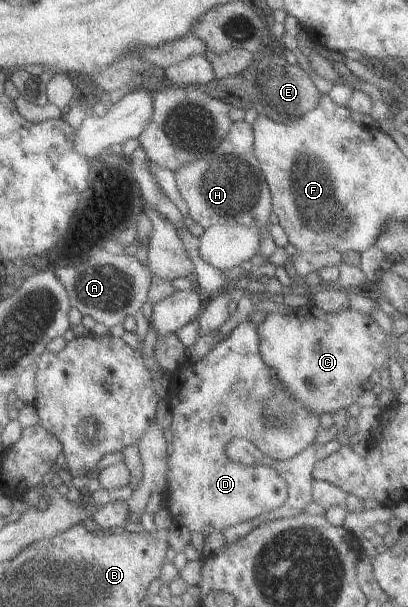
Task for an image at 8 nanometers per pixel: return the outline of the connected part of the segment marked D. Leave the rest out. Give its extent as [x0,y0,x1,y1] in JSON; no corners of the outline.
[167,318,321,536]

